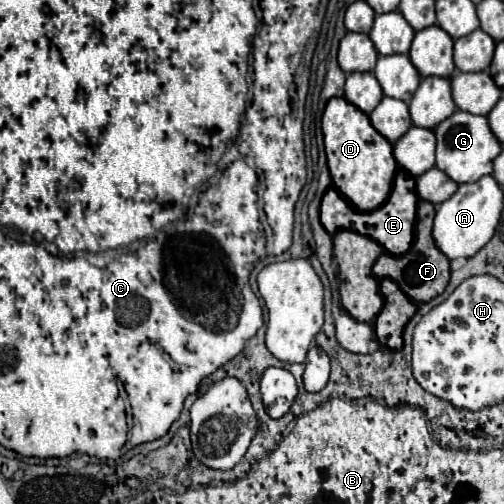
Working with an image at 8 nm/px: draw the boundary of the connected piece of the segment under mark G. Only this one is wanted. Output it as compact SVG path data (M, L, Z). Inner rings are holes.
M458 109L448 119L444 119L434 129L434 133L438 137L436 167L442 169L450 179L454 179L456 183L468 183L478 181L486 173L492 173L492 161L500 155L502 145L500 141L496 141L496 135L492 133L484 115L472 115Z

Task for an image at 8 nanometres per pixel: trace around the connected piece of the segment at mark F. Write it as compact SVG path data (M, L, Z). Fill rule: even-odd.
M430 201L418 203L418 223L416 223L416 239L408 253L402 257L390 257L390 253L382 253L378 261L374 263L374 275L378 279L392 279L400 285L400 289L416 303L426 303L432 297L440 295L450 279L450 261L436 249L436 243L432 241L432 221L436 215L436 207Z

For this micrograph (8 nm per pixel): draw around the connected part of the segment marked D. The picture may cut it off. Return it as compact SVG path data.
M334 97L328 101L322 115L322 133L328 167L336 189L360 211L374 211L380 207L388 199L398 167L392 157L392 143L386 137L380 137L380 133L372 129L368 115L344 97Z

